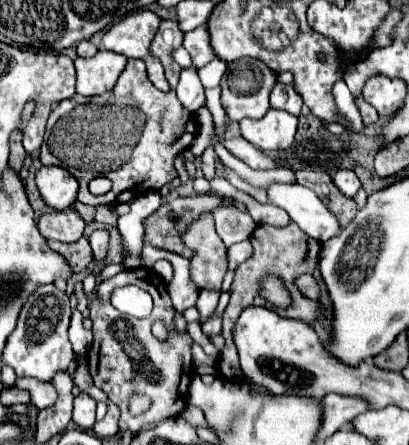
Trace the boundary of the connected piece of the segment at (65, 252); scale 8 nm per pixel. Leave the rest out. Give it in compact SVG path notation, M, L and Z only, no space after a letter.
M78 239L76 243L56 243L56 241L48 241L50 249L60 253L68 265L72 267L74 273L80 273L82 269L86 269L92 263L92 249L88 247L88 239Z

